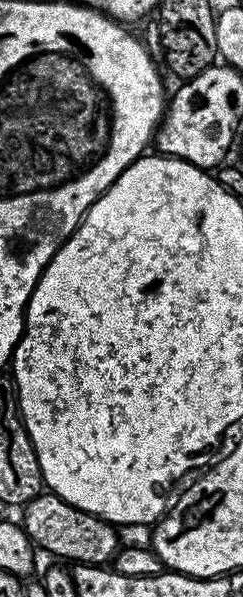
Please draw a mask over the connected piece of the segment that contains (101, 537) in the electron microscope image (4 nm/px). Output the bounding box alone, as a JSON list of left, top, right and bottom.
[20,492,120,566]

